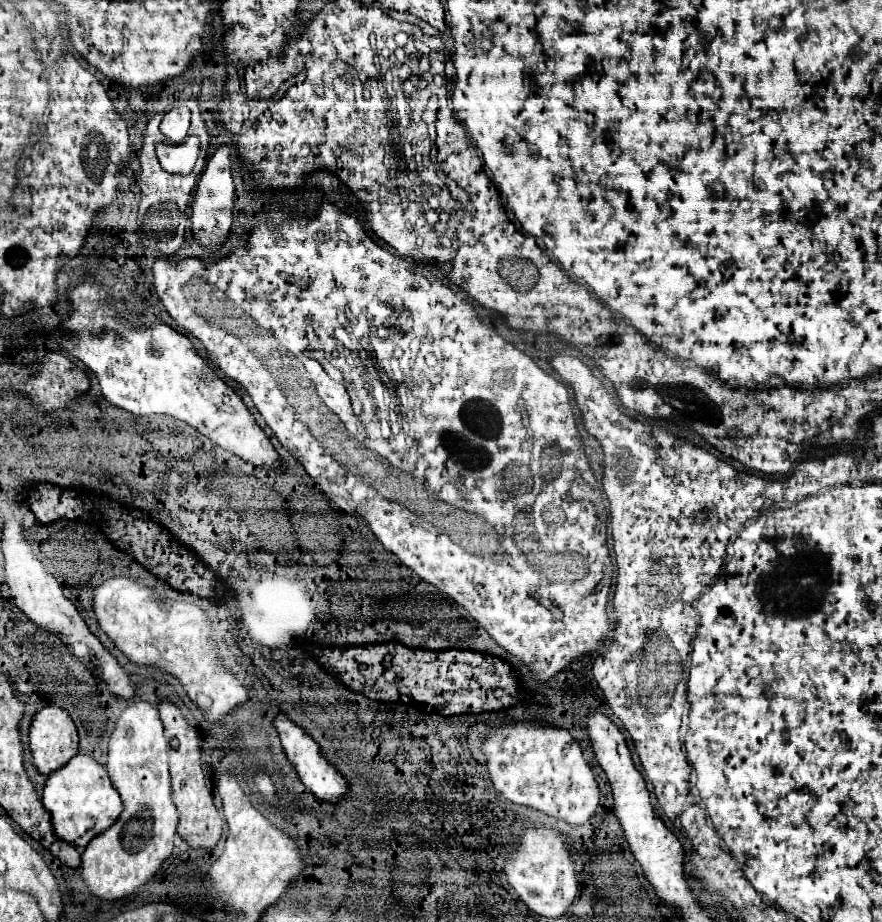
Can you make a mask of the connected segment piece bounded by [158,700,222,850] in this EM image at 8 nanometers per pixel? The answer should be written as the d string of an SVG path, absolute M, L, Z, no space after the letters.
M162 700L158 704L160 710L160 718L164 724L164 732L166 732L166 740L168 740L168 754L170 754L170 774L172 774L172 798L174 804L178 808L180 814L180 822L178 822L178 834L192 846L192 848L214 848L216 842L220 840L222 834L222 818L214 806L212 794L206 786L206 776L202 772L202 750L200 750L200 742L202 736L198 730L194 730L190 726L190 722L184 718L182 710L170 702L170 700Z

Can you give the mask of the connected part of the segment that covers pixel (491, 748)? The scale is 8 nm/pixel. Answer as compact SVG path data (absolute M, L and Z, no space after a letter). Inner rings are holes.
M538 722L512 724L508 728L502 728L494 734L490 734L482 746L482 752L486 754L488 772L490 772L494 788L510 802L546 812L550 816L566 820L568 824L584 824L596 812L598 798L600 798L598 784L594 780L594 774L592 774L588 762L582 756L580 744L570 736L568 730L542 726Z

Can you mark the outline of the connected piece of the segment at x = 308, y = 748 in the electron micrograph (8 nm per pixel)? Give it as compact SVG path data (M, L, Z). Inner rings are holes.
M278 716L278 718L274 720L274 726L276 726L276 730L278 730L278 736L280 736L280 740L282 740L282 748L286 750L288 760L294 764L294 768L296 768L300 780L304 782L304 786L306 786L308 790L312 790L318 798L328 800L328 802L336 802L340 796L346 794L346 788L348 788L346 780L338 774L336 768L332 768L332 766L322 758L318 744L316 744L300 726L296 726L294 722L290 722L286 716Z

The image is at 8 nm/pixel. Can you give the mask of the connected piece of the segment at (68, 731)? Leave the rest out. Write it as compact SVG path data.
M60 706L40 710L30 726L32 762L42 774L52 774L78 754L78 730L74 720Z

